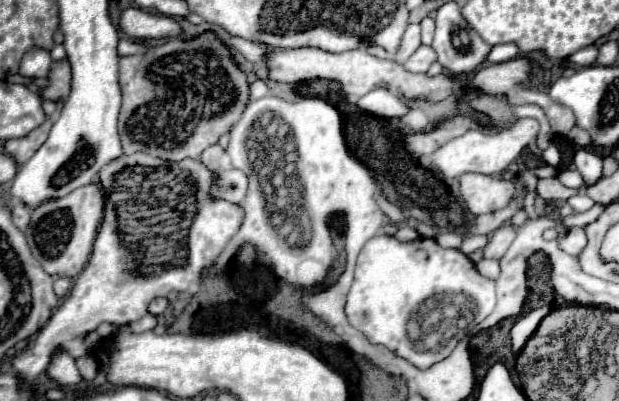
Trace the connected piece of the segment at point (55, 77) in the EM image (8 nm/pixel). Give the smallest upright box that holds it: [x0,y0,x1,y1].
[44,62,70,100]

